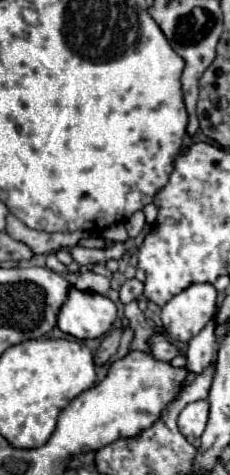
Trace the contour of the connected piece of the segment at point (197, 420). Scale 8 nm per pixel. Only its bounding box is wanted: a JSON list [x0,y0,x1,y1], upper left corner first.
[179,401,209,437]

